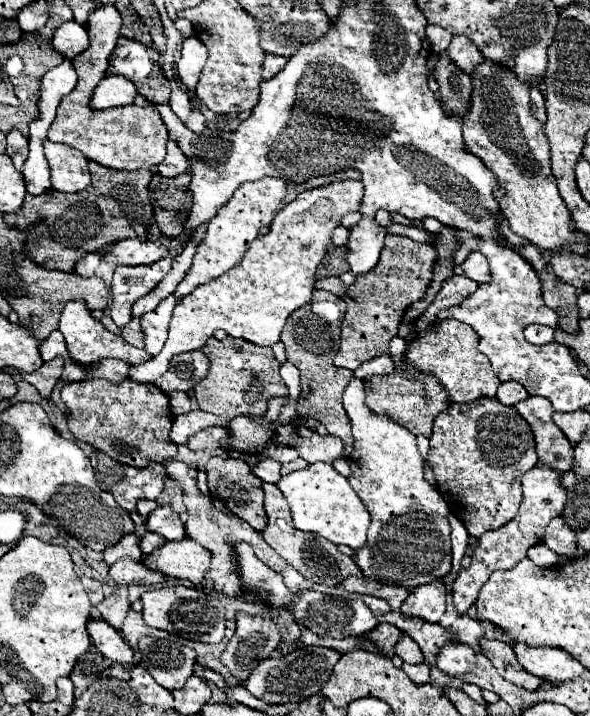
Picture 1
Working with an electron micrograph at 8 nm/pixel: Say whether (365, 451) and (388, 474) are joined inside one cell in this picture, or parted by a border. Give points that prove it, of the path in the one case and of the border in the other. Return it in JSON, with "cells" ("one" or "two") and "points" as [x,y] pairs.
{"cells":"one","points":[[380,459]]}

